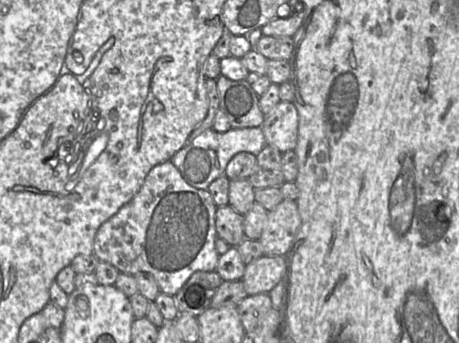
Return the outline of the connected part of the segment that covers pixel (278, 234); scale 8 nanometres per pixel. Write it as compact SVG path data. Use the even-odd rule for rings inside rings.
M284 199L268 211L259 242L264 255L286 256L301 226L296 201Z

